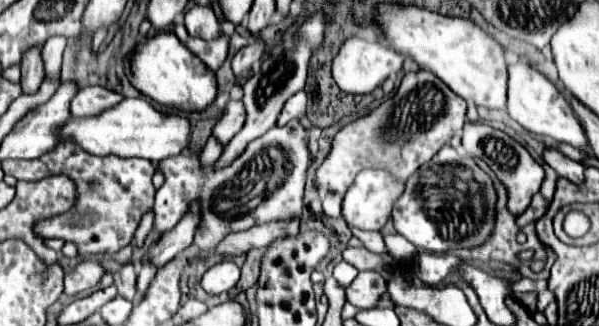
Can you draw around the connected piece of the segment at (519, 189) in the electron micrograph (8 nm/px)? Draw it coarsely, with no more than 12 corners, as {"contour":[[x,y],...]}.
{"contour":[[466,123],[462,145],[482,159],[522,215],[544,169],[506,133]]}

